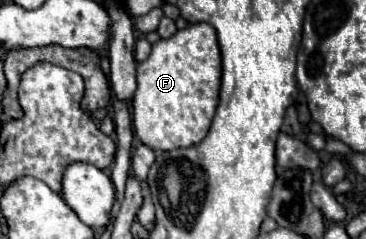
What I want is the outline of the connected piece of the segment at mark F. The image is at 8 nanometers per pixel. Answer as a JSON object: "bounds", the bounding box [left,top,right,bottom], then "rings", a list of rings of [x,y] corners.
{"bounds":[133,23,221,151],"rings":[[[195,23],[177,31],[169,39],[153,43],[149,57],[137,63],[137,91],[133,95],[133,127],[137,139],[153,151],[171,151],[179,147],[191,147],[199,143],[211,125],[219,103],[221,87],[221,53],[217,45],[217,33],[209,23]]]}

